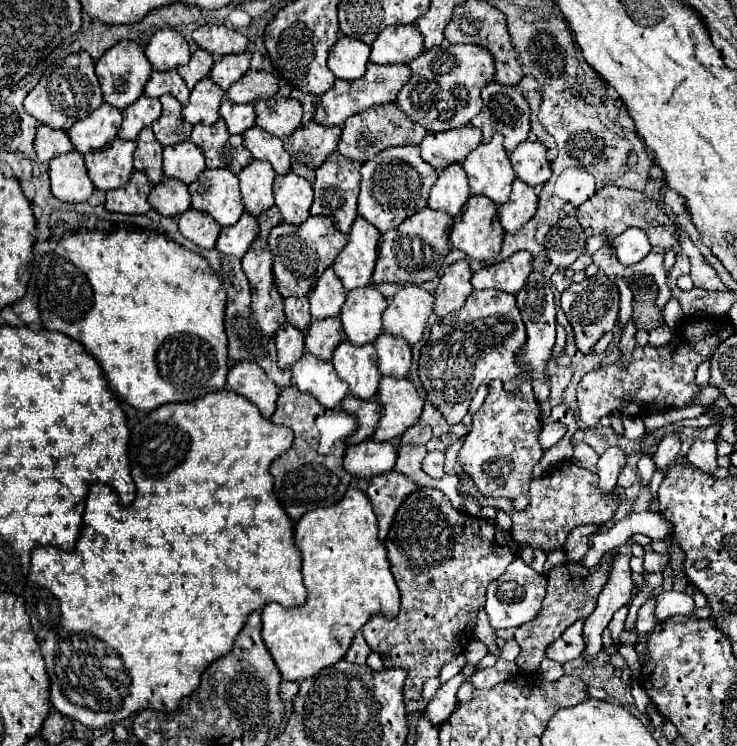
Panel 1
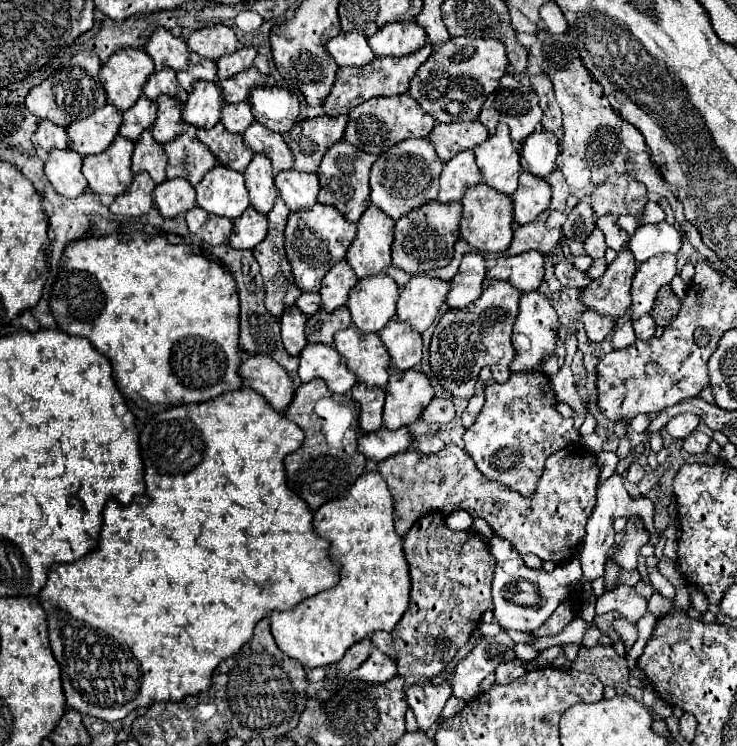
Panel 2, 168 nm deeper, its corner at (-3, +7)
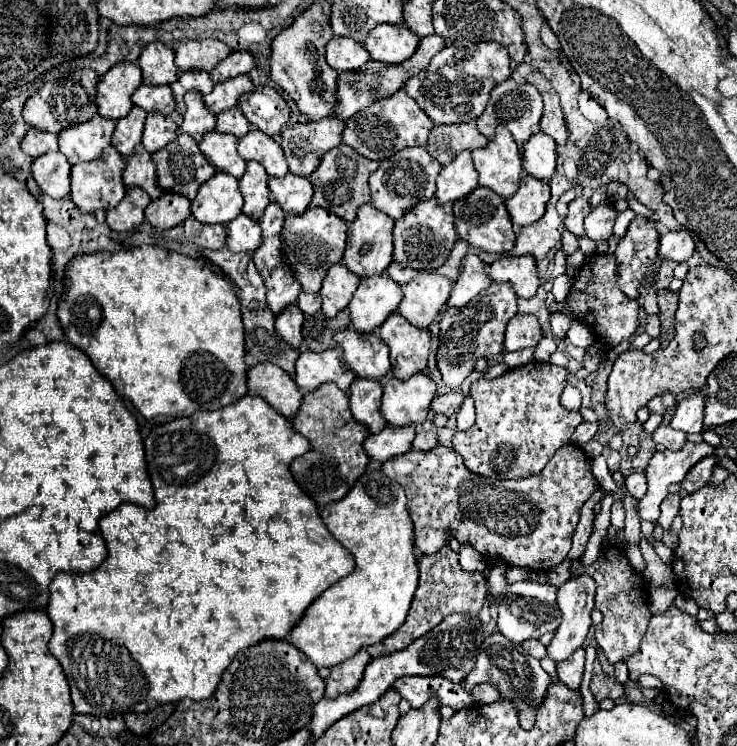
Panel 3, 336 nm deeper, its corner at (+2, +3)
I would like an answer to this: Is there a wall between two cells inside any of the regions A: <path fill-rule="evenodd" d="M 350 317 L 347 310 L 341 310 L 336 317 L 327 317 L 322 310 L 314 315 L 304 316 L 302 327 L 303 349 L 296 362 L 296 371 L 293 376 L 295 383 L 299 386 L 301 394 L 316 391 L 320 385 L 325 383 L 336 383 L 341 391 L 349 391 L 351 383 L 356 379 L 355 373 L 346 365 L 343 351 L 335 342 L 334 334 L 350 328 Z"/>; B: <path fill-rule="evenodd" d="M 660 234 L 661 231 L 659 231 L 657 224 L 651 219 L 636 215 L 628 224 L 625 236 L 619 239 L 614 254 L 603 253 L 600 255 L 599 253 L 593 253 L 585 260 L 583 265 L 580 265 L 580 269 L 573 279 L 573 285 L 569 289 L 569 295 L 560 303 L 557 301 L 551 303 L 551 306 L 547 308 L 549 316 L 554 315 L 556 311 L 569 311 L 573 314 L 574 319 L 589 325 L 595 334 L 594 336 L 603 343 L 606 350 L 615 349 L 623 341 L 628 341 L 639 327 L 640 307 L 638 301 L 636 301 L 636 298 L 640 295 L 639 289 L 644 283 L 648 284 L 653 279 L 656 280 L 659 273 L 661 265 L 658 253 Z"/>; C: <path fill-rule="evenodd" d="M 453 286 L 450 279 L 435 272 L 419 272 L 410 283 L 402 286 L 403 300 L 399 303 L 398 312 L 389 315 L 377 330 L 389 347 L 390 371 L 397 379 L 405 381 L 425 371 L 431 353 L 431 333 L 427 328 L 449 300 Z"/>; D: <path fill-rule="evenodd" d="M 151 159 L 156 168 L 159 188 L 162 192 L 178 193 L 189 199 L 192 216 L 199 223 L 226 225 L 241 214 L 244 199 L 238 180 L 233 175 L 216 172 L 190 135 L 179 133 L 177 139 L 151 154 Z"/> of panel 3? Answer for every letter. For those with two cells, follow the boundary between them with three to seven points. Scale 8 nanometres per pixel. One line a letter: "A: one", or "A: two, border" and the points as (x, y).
A: two, border (337, 346), (319, 352), (303, 349)
B: two, border (614, 254), (618, 286), (630, 298), (635, 299)
C: two, border (398, 311), (406, 320), (416, 326), (426, 328)
D: two, border (215, 171), (196, 191), (195, 196), (190, 202)

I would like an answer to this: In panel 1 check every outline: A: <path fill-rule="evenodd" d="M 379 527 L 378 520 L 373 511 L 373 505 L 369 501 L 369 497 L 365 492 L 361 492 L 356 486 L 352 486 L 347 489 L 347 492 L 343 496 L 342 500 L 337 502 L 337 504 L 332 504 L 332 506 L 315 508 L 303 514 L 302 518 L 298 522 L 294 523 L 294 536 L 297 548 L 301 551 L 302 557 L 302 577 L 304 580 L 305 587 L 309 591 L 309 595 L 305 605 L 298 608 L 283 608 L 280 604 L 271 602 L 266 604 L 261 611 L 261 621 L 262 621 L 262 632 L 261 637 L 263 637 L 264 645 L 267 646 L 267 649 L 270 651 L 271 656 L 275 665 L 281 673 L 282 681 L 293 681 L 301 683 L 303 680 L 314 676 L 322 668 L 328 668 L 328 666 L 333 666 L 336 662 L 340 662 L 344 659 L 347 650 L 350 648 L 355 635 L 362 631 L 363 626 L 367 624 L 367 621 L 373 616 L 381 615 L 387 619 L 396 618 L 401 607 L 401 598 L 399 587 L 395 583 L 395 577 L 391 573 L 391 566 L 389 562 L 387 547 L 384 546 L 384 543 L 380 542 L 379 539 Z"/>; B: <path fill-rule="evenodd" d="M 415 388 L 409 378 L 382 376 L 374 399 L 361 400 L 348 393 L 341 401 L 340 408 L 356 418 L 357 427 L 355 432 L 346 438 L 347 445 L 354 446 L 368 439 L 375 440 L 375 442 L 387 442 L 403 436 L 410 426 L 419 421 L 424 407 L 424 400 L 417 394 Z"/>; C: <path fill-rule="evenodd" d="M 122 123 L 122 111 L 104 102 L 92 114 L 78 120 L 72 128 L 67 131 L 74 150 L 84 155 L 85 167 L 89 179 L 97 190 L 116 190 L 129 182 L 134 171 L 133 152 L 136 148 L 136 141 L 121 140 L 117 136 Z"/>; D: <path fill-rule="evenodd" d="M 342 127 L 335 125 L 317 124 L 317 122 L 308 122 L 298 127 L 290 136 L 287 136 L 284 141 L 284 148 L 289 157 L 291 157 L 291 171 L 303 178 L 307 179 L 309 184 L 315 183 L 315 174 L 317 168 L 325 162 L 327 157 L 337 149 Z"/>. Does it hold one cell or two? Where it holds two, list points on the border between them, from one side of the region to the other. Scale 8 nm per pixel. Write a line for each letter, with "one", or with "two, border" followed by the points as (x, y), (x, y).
A: one
B: two, border (375, 398), (381, 412), (372, 438)
C: two, border (117, 137), (105, 147), (89, 151), (84, 155)
D: one

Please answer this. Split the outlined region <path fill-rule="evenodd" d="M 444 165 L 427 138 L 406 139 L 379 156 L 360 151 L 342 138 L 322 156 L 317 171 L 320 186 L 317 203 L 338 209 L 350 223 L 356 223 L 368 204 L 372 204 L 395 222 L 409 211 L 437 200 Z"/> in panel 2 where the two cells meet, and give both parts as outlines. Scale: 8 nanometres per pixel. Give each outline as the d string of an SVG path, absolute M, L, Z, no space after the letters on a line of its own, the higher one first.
M344 138L328 148L318 167L319 195L317 203L338 209L343 219L356 223L369 204L369 173L377 155L360 151Z
M410 138L393 145L388 151L377 156L372 165L369 173L369 204L378 207L394 222L398 221L409 214L409 211L437 200L444 165L427 138Z

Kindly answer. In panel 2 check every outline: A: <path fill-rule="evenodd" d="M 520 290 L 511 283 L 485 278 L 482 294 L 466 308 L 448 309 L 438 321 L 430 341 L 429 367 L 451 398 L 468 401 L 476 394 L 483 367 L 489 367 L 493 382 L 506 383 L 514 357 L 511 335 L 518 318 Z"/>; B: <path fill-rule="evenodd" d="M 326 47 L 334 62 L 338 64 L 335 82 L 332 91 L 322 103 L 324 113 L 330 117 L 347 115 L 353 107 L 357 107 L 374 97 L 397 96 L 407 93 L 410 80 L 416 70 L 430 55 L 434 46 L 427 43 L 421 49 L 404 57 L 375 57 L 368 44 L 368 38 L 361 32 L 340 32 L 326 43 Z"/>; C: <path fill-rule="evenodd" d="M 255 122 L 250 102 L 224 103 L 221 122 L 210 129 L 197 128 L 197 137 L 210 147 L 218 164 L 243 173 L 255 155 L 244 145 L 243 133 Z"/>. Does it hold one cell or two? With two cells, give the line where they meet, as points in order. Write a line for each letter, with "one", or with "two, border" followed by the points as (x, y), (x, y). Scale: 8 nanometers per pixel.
A: one
B: two, border (375, 58), (372, 58), (363, 66), (342, 66), (339, 68)
C: two, border (220, 122), (231, 132), (242, 134)

